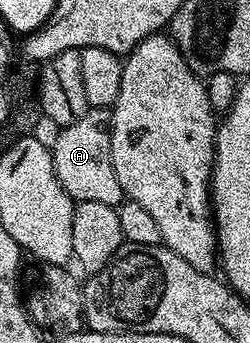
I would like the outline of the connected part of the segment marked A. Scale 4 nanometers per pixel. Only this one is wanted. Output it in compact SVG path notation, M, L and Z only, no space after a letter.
M89 108L83 117L76 119L76 123L61 126L52 150L56 179L60 179L64 191L74 198L75 202L108 203L117 207L124 200L120 179L116 179L116 171L112 167L109 130L111 124L110 109Z

